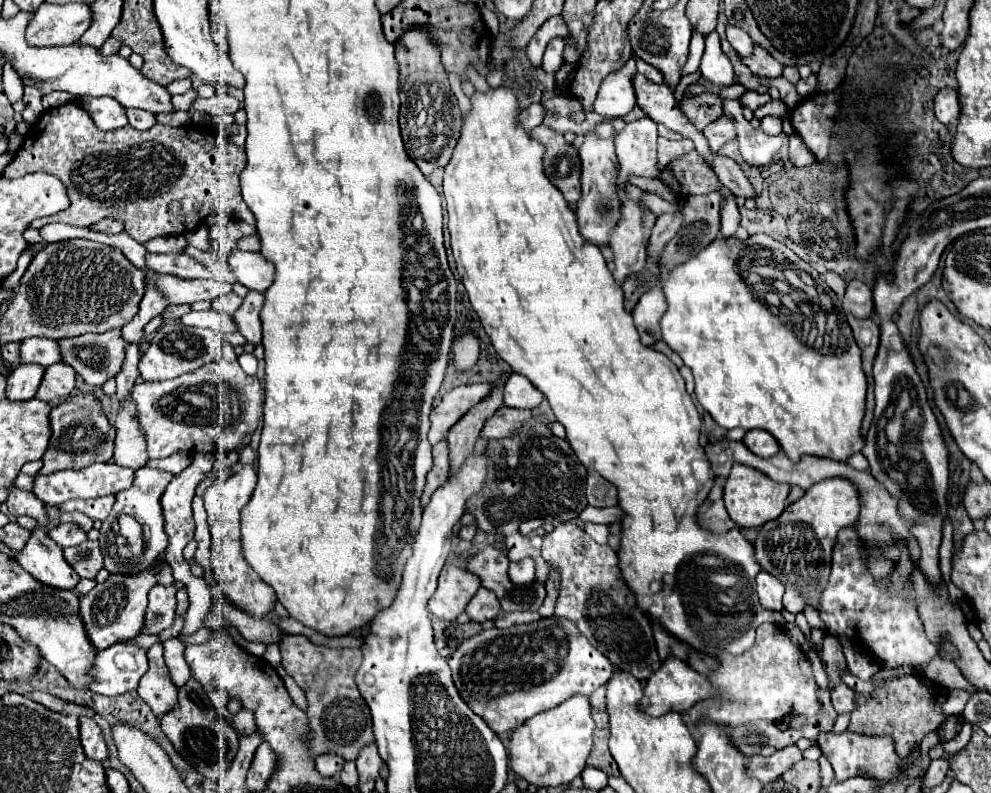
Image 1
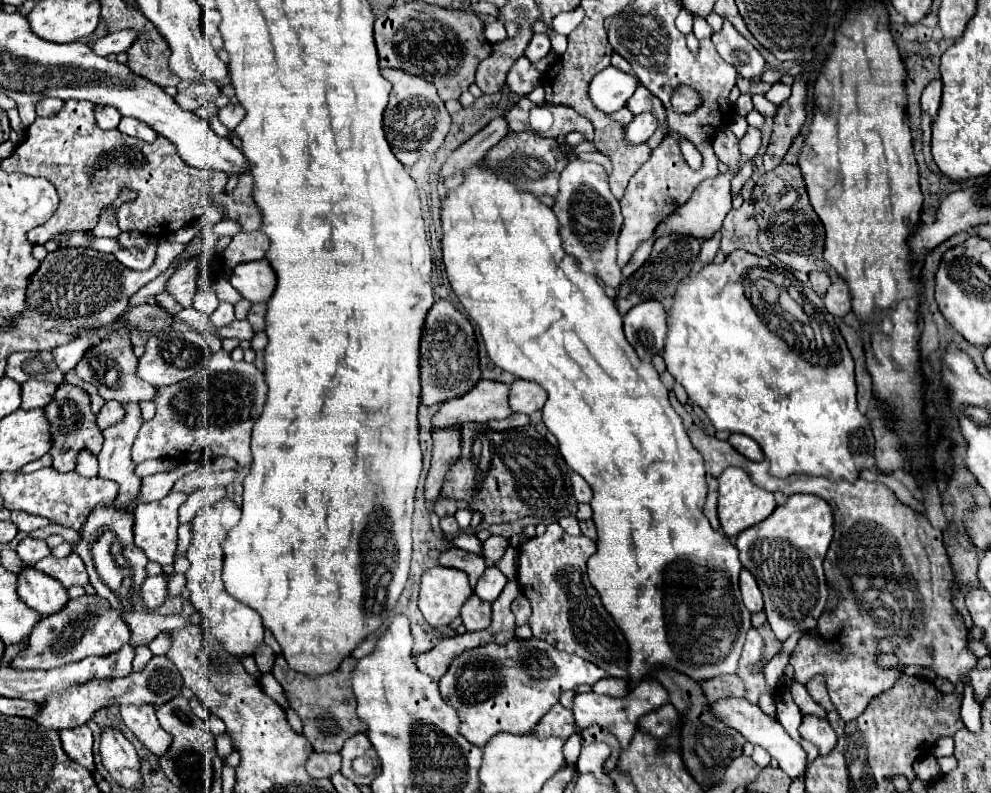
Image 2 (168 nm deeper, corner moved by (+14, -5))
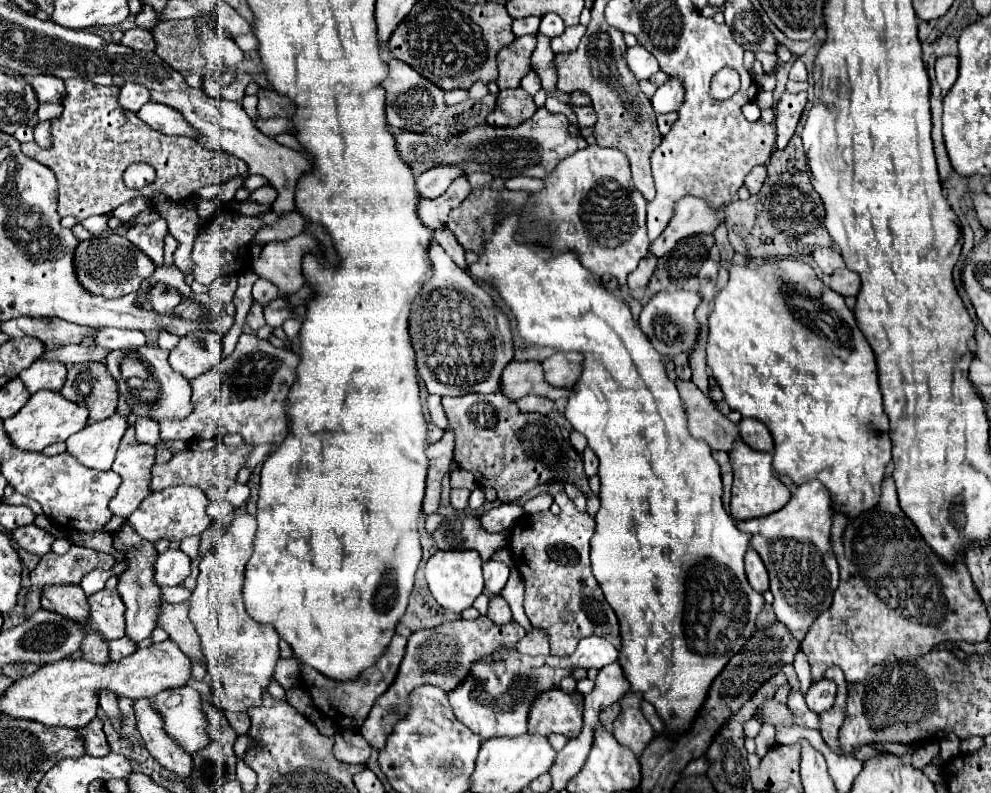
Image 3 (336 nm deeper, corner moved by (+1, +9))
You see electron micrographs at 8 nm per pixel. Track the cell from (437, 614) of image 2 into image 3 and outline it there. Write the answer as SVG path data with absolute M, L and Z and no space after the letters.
M439 550L425 564L425 578L429 590L439 606L449 612L461 614L471 608L475 598L483 592L483 574L481 574L481 558L473 550Z

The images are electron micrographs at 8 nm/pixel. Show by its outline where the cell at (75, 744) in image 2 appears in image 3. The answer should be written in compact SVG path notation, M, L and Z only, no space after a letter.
M93 718L87 726L83 728L77 728L83 744L85 744L85 752L89 756L105 756L109 754L109 744L105 740L105 734L103 734L103 722L99 718Z

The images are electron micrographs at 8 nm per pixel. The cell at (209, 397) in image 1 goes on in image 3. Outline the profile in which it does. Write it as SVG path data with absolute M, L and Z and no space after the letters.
M241 334L235 350L221 358L217 366L209 368L201 376L189 380L191 390L193 390L193 412L187 418L175 420L167 418L159 422L159 436L161 440L193 440L201 438L205 434L205 440L215 440L225 434L241 434L245 444L281 444L287 432L285 424L285 402L287 402L287 368L289 366L289 388L295 380L295 368L299 364L299 356L289 352L289 350L279 350L273 348L267 340L259 340L253 334Z

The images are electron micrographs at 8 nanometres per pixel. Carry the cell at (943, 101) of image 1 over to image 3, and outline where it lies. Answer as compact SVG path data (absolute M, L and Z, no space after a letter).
M941 56L941 58L937 58L937 62L935 62L937 84L941 86L943 94L945 94L947 90L951 90L951 86L953 86L955 80L957 80L957 64L959 64L957 56Z

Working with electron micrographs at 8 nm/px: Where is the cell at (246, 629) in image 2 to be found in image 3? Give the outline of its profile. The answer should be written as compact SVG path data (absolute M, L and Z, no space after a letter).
M237 512L233 516L233 522L227 526L227 530L221 536L215 536L213 546L207 552L203 552L199 562L197 586L191 594L191 620L201 636L201 646L207 656L207 678L215 688L213 704L221 710L231 710L231 712L245 712L249 706L261 704L261 692L263 688L269 686L269 680L273 678L273 670L279 658L279 634L269 624L255 622L247 614L241 596L243 570L253 552L255 530L257 530L255 518L249 512Z

